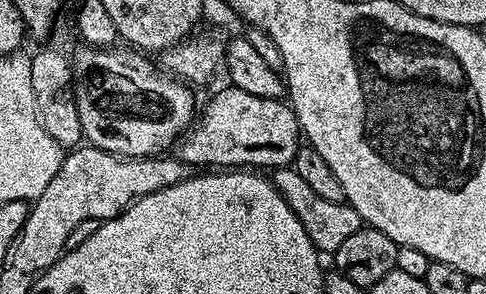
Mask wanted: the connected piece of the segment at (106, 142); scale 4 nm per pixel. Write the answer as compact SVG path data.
M82 49L73 54L73 85L84 139L120 158L166 155L196 121L196 91L134 49Z

